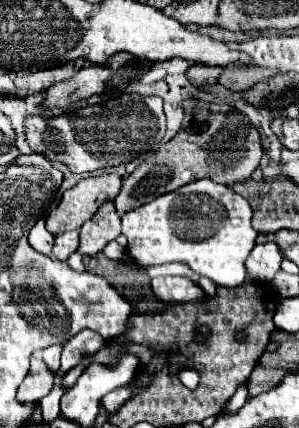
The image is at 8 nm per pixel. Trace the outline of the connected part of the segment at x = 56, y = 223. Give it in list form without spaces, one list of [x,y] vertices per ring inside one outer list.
[[[104,173],[100,177],[80,181],[72,189],[64,191],[62,201],[46,219],[46,229],[52,235],[80,229],[82,223],[86,223],[104,201],[112,201],[114,195],[118,195],[120,183],[122,179],[116,173]]]

